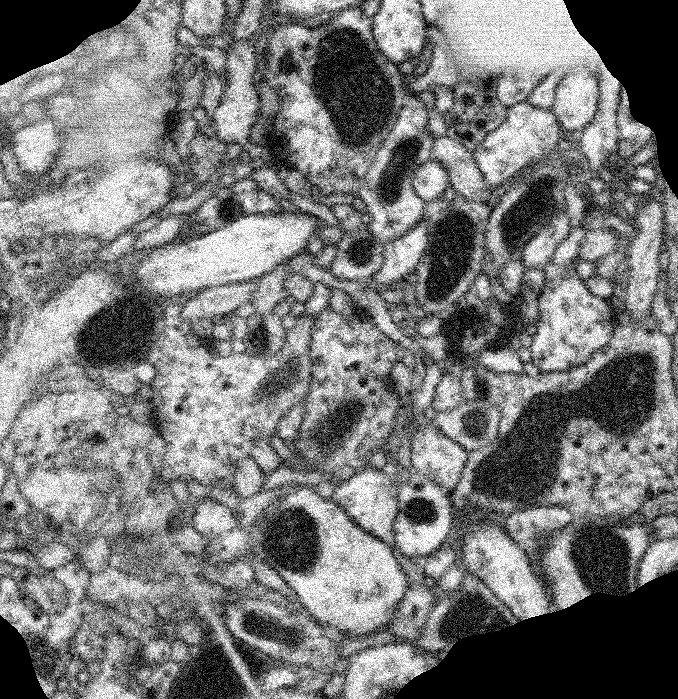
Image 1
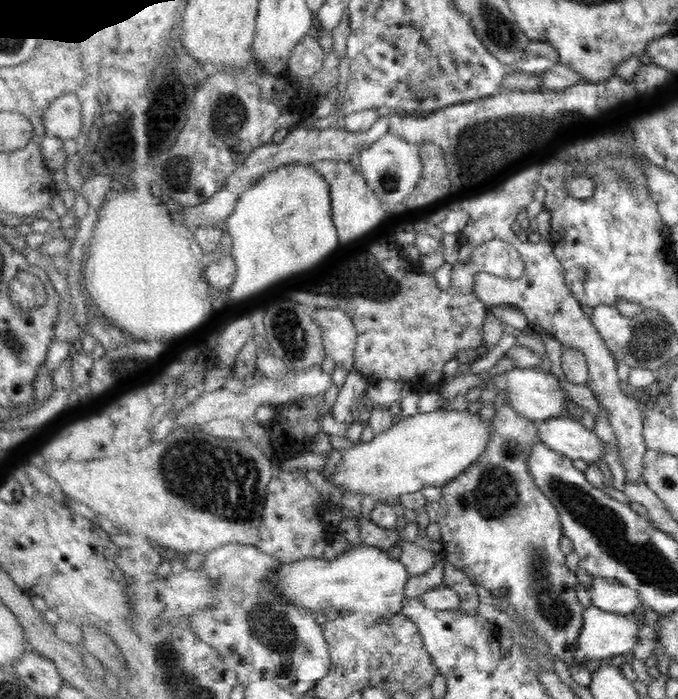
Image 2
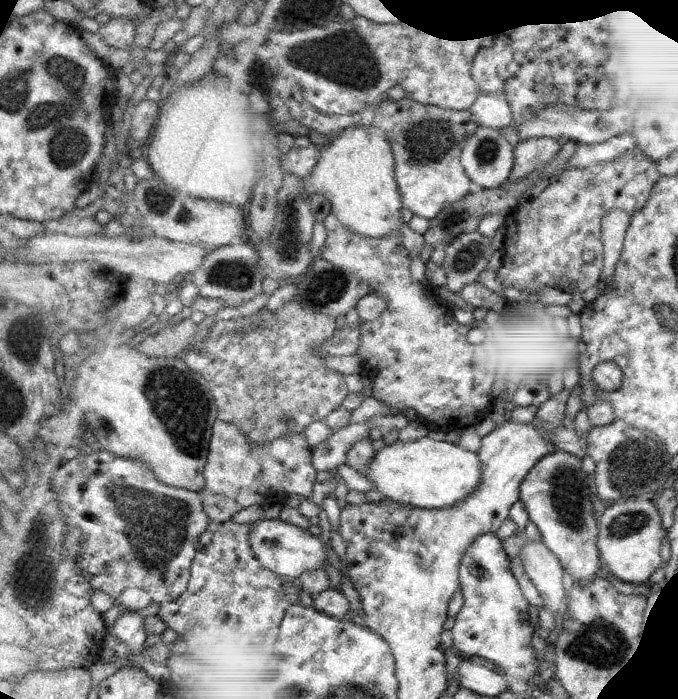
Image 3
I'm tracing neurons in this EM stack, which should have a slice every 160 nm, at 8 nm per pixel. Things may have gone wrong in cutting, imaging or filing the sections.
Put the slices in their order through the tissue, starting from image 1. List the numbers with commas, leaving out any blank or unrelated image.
1, 2, 3

